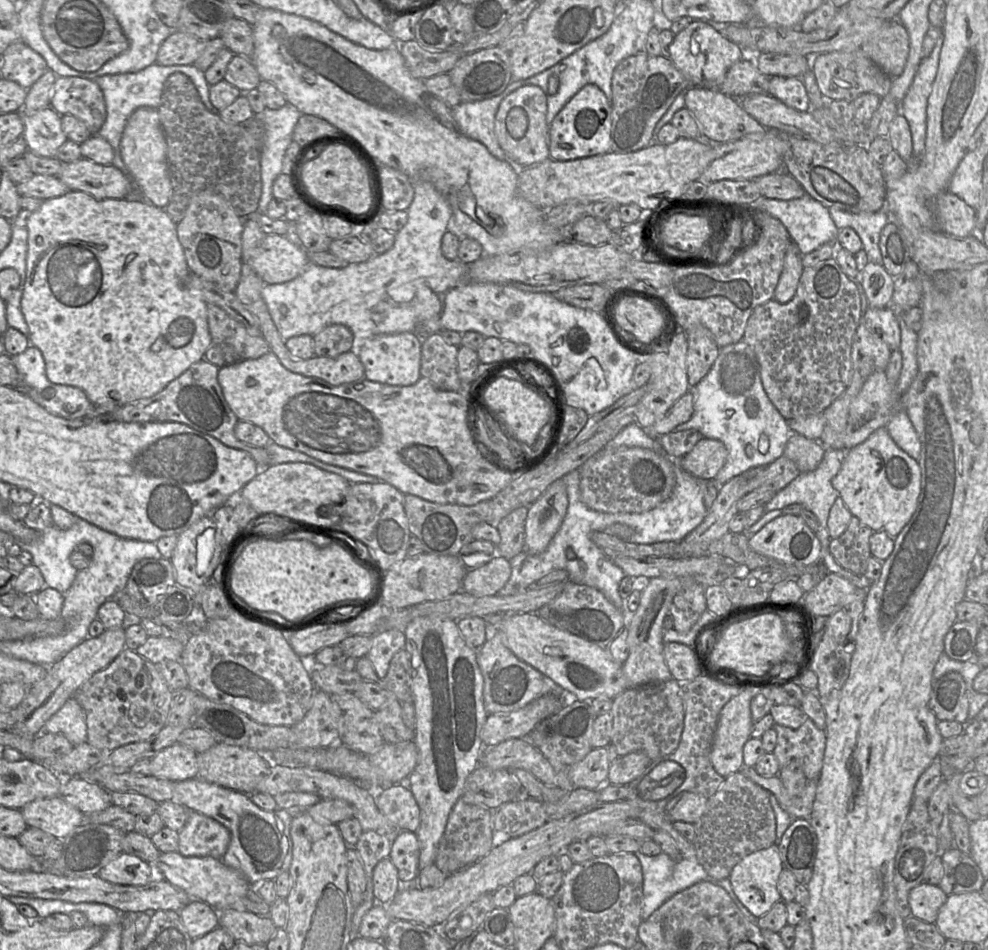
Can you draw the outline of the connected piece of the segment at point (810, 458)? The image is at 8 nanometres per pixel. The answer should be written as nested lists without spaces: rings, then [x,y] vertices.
[[[795,433],[788,440],[783,456],[793,461],[801,473],[807,473],[818,467],[825,450],[819,441]]]

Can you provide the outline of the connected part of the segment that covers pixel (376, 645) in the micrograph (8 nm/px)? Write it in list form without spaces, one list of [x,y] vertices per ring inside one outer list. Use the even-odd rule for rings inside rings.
[[[403,630],[379,631],[372,636],[372,647],[367,654],[379,678],[388,672],[392,657],[405,647],[406,636]]]

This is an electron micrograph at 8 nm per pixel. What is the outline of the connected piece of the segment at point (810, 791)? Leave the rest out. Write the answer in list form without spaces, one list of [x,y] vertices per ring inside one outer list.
[[[743,767],[741,771],[748,779],[773,793],[781,808],[793,819],[807,819],[811,816],[818,780],[808,780],[796,796],[790,795],[778,775],[770,778],[759,775],[754,767]]]

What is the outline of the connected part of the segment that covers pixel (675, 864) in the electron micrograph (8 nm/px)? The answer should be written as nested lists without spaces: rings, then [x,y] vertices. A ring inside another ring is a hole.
[[[642,852],[634,853],[639,859],[643,872],[643,902],[642,902],[642,920],[648,919],[651,914],[658,909],[665,901],[670,899],[674,894],[692,886],[701,881],[709,881],[724,888],[740,909],[743,915],[753,924],[758,924],[758,919],[754,916],[736,896],[729,878],[716,880],[708,875],[704,868],[698,862],[694,853],[683,854],[681,860],[674,860],[669,855],[660,853],[656,856],[645,855]]]

